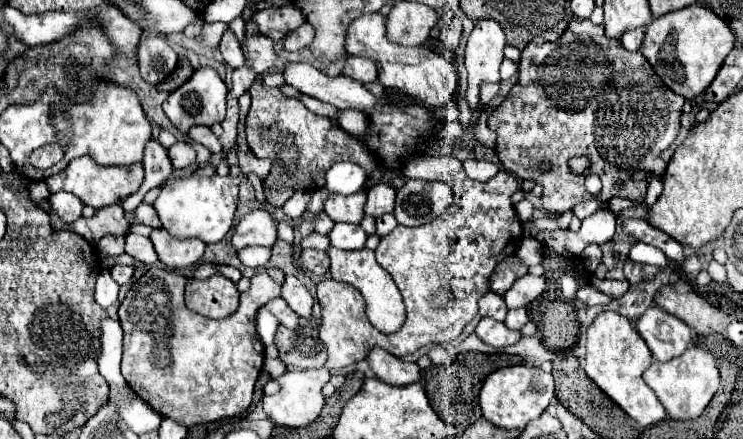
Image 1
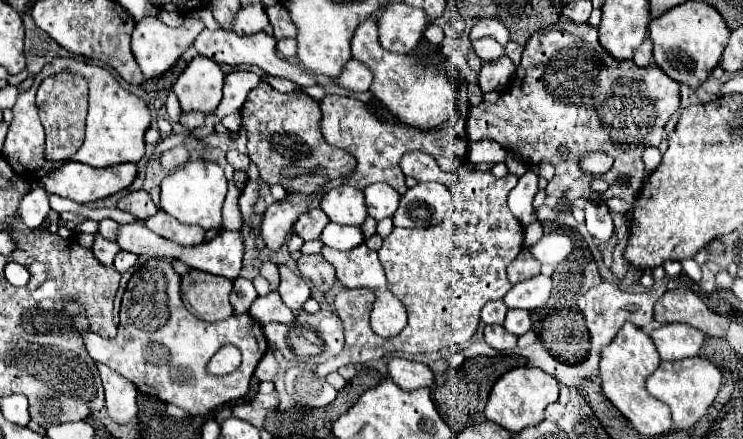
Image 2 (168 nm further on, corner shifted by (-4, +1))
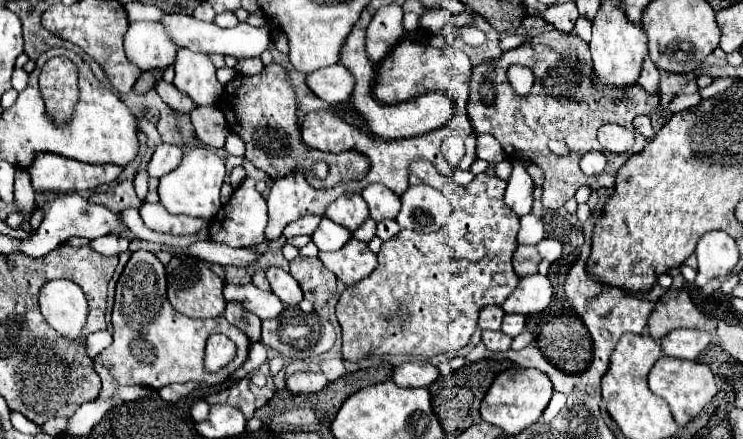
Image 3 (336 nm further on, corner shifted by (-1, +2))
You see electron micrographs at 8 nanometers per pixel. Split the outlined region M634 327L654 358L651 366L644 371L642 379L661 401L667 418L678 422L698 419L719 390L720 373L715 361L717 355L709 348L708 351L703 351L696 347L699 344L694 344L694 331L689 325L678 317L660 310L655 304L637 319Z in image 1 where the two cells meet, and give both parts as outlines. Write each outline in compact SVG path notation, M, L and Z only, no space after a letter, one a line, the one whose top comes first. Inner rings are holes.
M652 304L634 324L654 360L671 361L694 344L694 331L678 317Z
M693 344L680 357L675 357L671 361L654 360L642 375L643 381L661 401L667 412L667 418L678 422L698 419L705 412L705 408L720 386L720 373L715 361L717 355L709 348L708 351L703 351L696 345L699 344Z

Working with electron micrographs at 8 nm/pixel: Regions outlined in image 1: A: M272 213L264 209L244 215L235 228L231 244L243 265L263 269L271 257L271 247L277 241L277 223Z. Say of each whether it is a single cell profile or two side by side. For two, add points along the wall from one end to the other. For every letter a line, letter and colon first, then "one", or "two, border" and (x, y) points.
A: two, border (270, 248), (268, 246), (252, 245), (236, 250)

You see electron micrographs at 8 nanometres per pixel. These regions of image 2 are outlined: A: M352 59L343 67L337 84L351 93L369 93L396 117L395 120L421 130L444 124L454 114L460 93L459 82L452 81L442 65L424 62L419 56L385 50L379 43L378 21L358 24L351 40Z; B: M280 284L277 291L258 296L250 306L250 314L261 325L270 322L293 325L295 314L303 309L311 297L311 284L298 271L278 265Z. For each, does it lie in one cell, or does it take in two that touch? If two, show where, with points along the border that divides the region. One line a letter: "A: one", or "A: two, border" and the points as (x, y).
A: two, border (352, 58), (354, 57), (361, 61), (372, 73), (369, 92)
B: two, border (275, 291), (280, 295), (281, 300), (293, 311)

